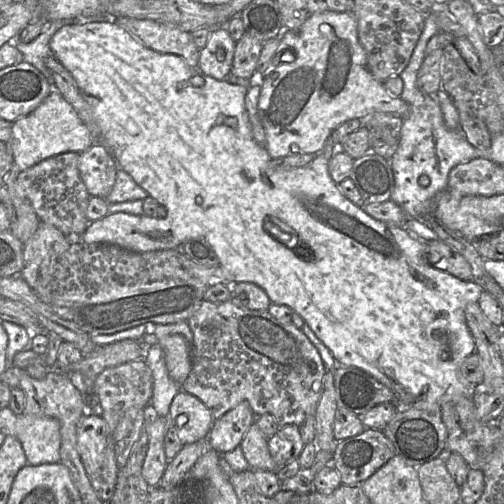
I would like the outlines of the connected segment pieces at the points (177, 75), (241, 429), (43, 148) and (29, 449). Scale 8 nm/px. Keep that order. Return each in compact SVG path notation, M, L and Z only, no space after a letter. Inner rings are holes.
M102 21L102 22L91 22L86 24L78 24L78 23L71 23L64 25L61 27L58 31L55 32L55 34L52 36L50 40L50 49L53 52L55 58L65 67L66 70L70 72L70 74L73 76L74 80L76 81L83 97L88 101L88 103L92 107L93 116L96 121L97 126L100 129L101 132L101 138L103 141L103 145L107 148L115 162L117 163L118 167L122 169L123 171L127 172L132 179L141 187L143 188L150 197L154 198L160 205L164 206L167 210L167 215L165 218L154 218L149 217L144 214L142 215L132 215L125 212L117 212L113 214L108 214L104 216L103 218L99 220L92 221L88 224L86 230L82 233L81 238L79 242L85 243L85 244L111 244L118 246L120 248L143 253L143 252L150 252L150 251L157 251L157 250L168 250L168 249L176 249L178 248L182 243L184 243L187 240L195 239L195 238L203 238L205 239L208 244L211 246L211 248L214 250L220 266L225 268L229 274L230 274L230 285L233 285L235 283L240 282L249 282L256 284L260 288L262 288L267 296L269 297L271 303L279 304L279 305L286 305L289 308L291 308L295 313L300 315L302 319L304 320L304 323L306 323L311 330L315 333L317 338L330 350L333 357L335 358L337 365L339 366L353 366L360 368L369 374L371 374L373 377L375 377L377 380L388 386L395 394L397 409L399 408L425 408L427 406L431 406L433 404L448 404L451 402L454 398L458 398L460 396L466 396L472 398L472 388L473 385L467 385L464 384L460 380L460 372L459 368L464 361L465 358L470 356L472 353L475 353L475 341L467 327L466 320L465 320L465 308L470 303L477 303L483 289L477 285L474 281L468 280L468 281L462 281L458 278L443 272L439 271L435 268L432 268L430 265L428 265L424 261L424 255L423 255L423 241L415 238L413 235L409 234L409 232L402 226L397 226L394 224L388 224L386 222L377 220L369 216L362 207L357 206L353 204L350 200L348 200L340 191L339 185L337 185L333 179L331 178L329 171L328 171L328 162L332 155L339 149L339 145L335 144L333 140L329 137L323 149L315 155L312 162L301 168L296 168L292 170L287 169L281 169L281 168L275 168L272 164L272 158L269 156L267 150L265 147L259 145L252 133L252 127L249 120L249 116L245 107L245 96L248 91L249 86L240 85L237 83L231 83L225 80L217 80L213 77L210 77L206 74L204 74L199 68L194 68L189 66L183 58L181 58L178 55L174 54L166 54L161 53L158 51L155 51L149 47L146 47L144 44L136 40L132 35L125 30L123 27L118 25L114 22L108 22L108 21ZM267 217L276 217L280 219L283 223L280 222L274 222L273 220L270 220L270 222L264 223Z
M243 401L236 407L214 420L207 437L208 448L225 454L238 447L249 427L255 422L249 403Z
M59 91L51 93L28 115L12 123L11 146L20 172L66 152L82 153L95 143L92 133Z
M23 413L16 422L16 437L22 445L28 464L60 462L61 436L57 419Z

